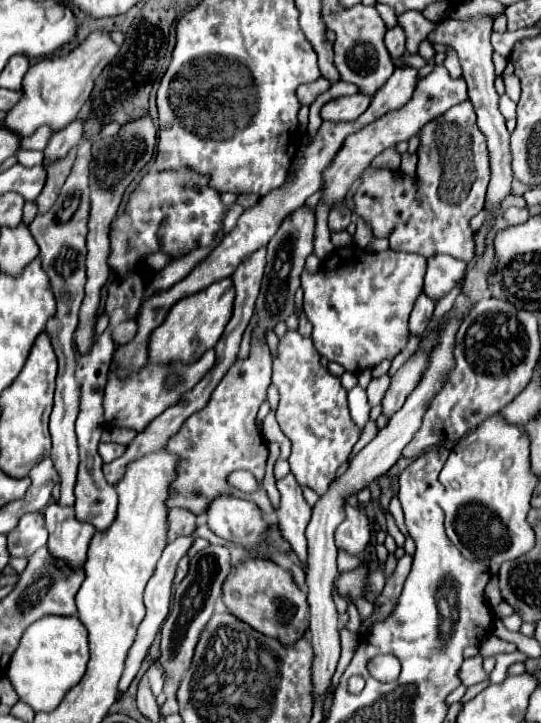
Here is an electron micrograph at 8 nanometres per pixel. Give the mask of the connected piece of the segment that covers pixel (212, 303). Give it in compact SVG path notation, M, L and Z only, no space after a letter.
M230 279L216 281L214 285L186 297L184 301L178 301L174 309L170 309L166 321L154 329L150 337L150 353L148 359L150 363L170 363L170 361L196 361L200 359L208 349L212 349L224 327L228 325L232 317L232 305L234 305L234 285Z

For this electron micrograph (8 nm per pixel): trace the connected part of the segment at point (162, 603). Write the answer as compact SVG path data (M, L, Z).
M178 537L178 539L174 539L172 543L168 543L166 549L162 551L162 557L160 557L160 561L158 561L158 565L156 565L156 571L154 571L154 575L152 575L152 579L148 581L146 591L144 591L146 617L142 619L142 623L140 623L140 627L138 627L136 641L134 641L134 645L132 645L130 651L128 651L126 669L124 669L124 675L122 675L122 679L120 679L120 691L126 691L128 685L132 683L132 679L136 677L136 673L138 673L138 669L140 669L140 665L142 665L142 661L144 661L144 657L146 657L146 653L148 653L148 649L150 649L154 637L156 637L156 633L160 631L162 621L164 621L166 615L168 615L168 607L170 607L170 599L172 599L172 581L174 581L174 571L176 571L178 561L180 561L180 559L188 553L188 549L192 547L192 541L194 541L194 537Z

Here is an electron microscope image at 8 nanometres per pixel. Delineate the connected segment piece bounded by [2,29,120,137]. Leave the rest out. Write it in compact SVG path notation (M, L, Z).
M96 29L92 31L78 47L74 47L70 53L52 55L40 59L36 65L30 67L24 79L24 95L14 105L2 125L8 129L14 129L20 137L32 135L40 125L50 125L54 131L66 127L70 121L76 119L82 105L88 101L96 79L104 71L104 67L118 55L120 47L112 41L108 31Z

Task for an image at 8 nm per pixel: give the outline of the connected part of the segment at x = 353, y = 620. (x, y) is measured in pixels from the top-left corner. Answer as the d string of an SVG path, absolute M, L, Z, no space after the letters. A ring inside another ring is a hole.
M348 605L346 613L348 613L346 629L348 629L348 631L352 631L352 633L358 633L358 631L360 631L360 625L362 625L362 619L360 619L360 615L358 615L356 607L354 607L354 605Z

